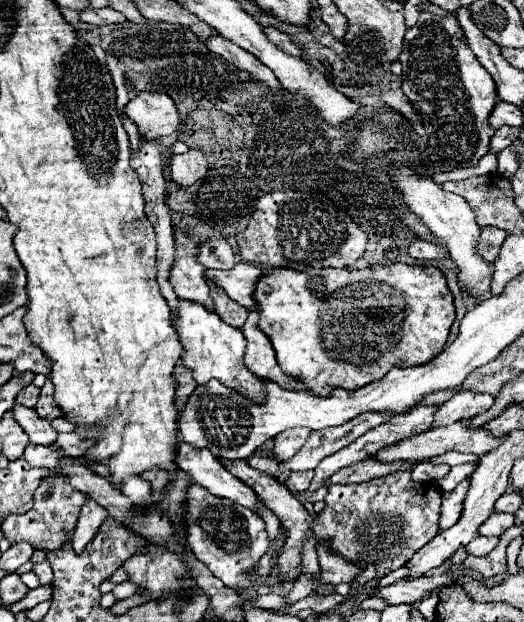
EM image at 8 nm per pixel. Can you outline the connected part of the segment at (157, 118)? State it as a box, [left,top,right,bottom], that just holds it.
[126,92,180,138]

